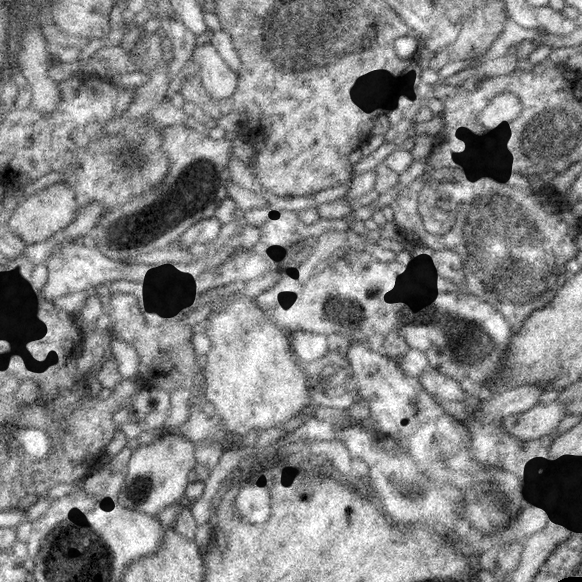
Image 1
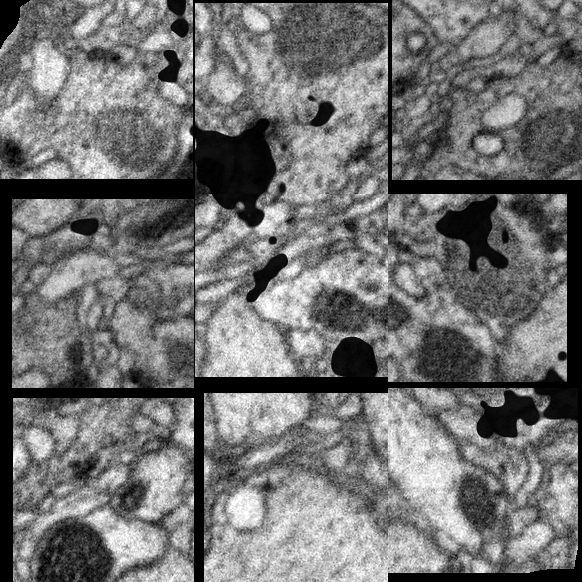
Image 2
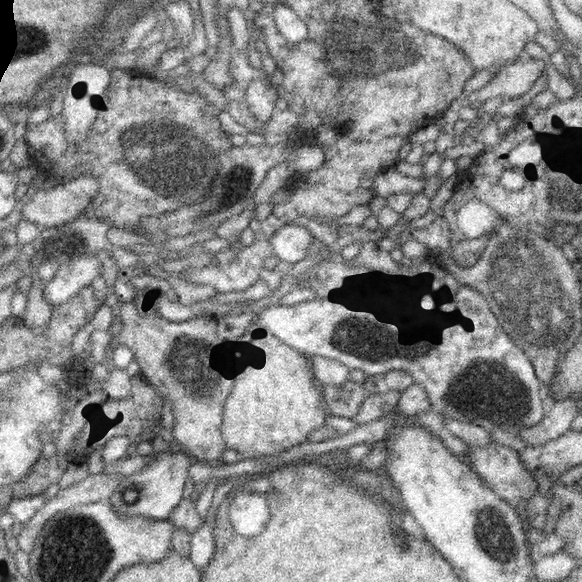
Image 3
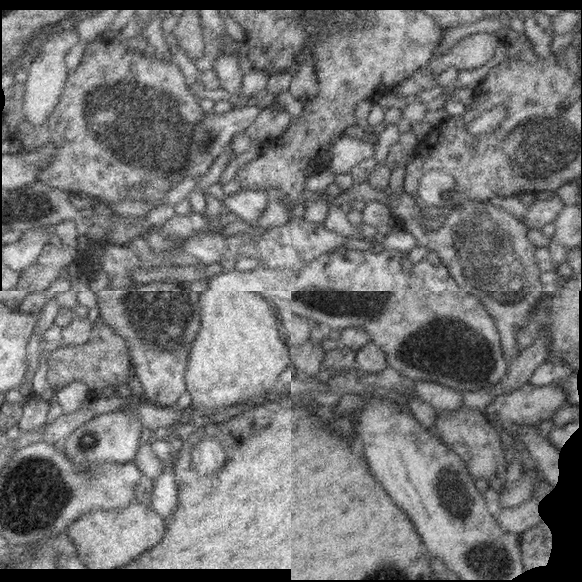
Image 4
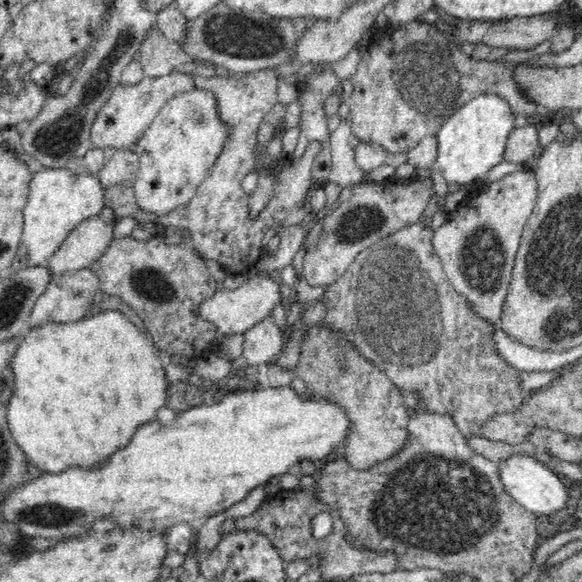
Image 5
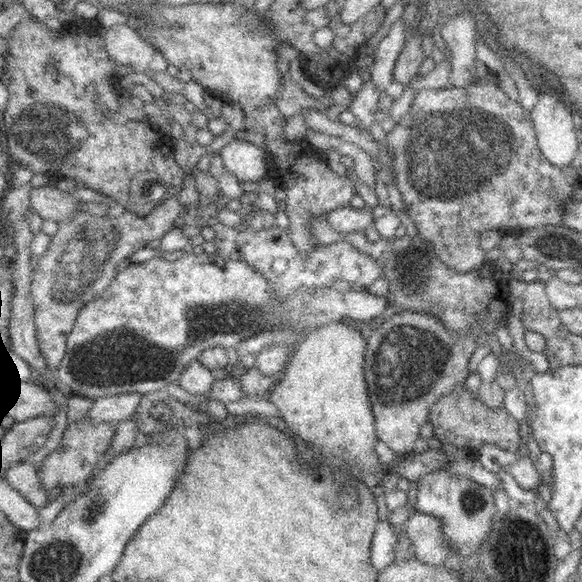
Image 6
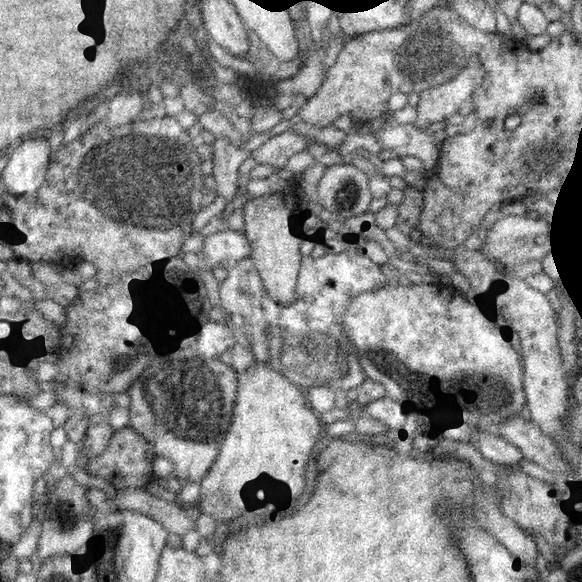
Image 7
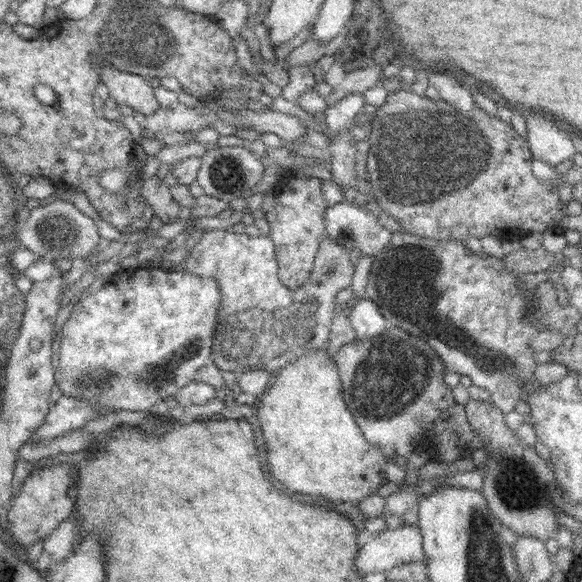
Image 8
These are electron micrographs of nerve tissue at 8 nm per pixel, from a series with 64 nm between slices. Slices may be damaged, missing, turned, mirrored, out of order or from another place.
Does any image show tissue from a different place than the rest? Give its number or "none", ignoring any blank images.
5

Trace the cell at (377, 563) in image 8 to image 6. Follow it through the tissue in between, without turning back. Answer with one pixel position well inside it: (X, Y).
(421, 531)

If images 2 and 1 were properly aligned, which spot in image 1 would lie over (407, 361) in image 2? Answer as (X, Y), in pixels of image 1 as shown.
(432, 357)

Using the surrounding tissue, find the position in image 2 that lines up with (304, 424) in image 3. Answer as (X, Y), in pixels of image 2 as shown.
(296, 416)

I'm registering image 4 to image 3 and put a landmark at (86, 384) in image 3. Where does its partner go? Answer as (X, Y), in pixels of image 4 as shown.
(47, 324)

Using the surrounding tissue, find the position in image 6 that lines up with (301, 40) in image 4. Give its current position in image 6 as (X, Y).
(298, 51)

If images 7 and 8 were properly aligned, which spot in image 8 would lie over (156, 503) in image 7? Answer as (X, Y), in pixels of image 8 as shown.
(426, 478)

